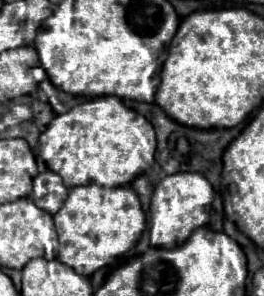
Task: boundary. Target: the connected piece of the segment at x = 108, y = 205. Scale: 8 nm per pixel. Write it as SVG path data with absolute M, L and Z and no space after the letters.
M92 183L70 189L62 209L54 215L54 225L60 241L58 261L72 267L78 275L90 277L94 271L110 265L114 257L124 255L138 243L146 227L146 217L132 187L110 189Z

